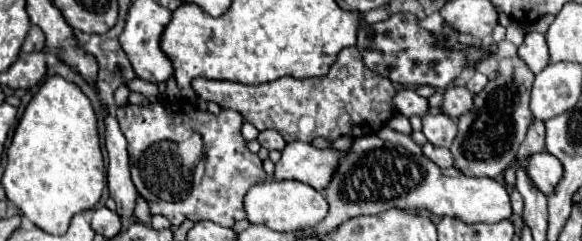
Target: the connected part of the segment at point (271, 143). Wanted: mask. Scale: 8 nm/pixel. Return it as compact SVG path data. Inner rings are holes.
M274 129L262 131L262 133L258 135L258 143L260 143L264 149L268 149L268 151L272 151L272 149L282 151L282 149L286 147L286 141L284 141L282 135L280 135L278 131L274 131Z

